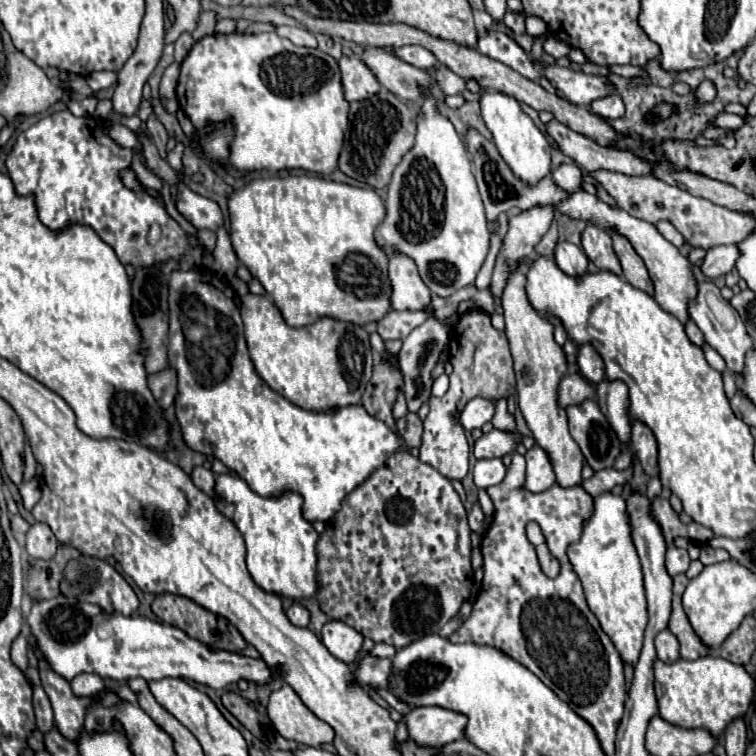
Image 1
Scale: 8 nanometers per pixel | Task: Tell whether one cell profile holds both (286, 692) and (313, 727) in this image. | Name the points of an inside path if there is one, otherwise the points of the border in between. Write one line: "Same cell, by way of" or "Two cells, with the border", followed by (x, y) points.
Same cell, by way of (296, 709)

